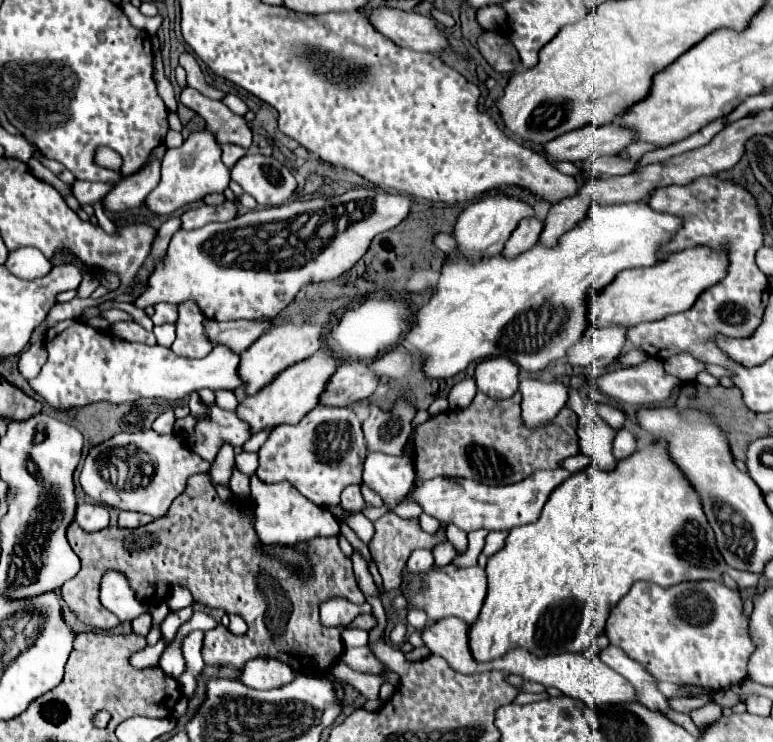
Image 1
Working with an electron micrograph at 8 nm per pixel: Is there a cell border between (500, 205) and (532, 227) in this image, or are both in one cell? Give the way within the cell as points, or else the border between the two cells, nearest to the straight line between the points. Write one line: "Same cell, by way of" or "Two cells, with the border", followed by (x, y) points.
Two cells, with the border (502, 253), (506, 242), (510, 239), (512, 232), (518, 227), (520, 220), (537, 216), (539, 213)

